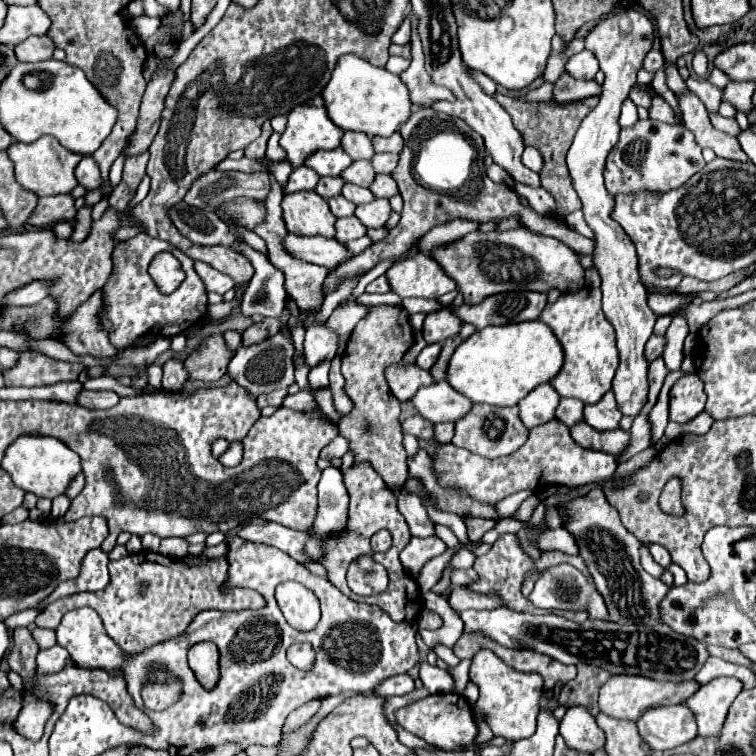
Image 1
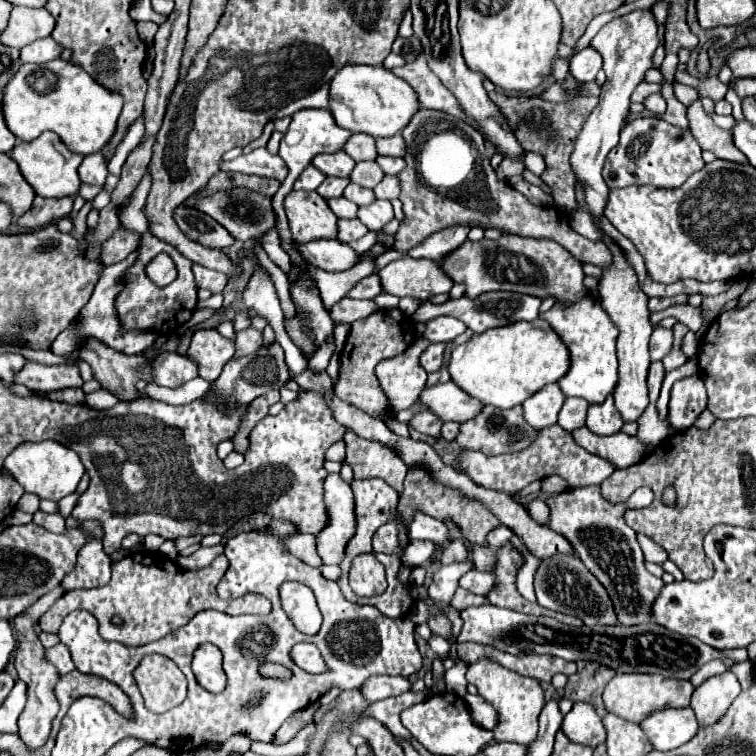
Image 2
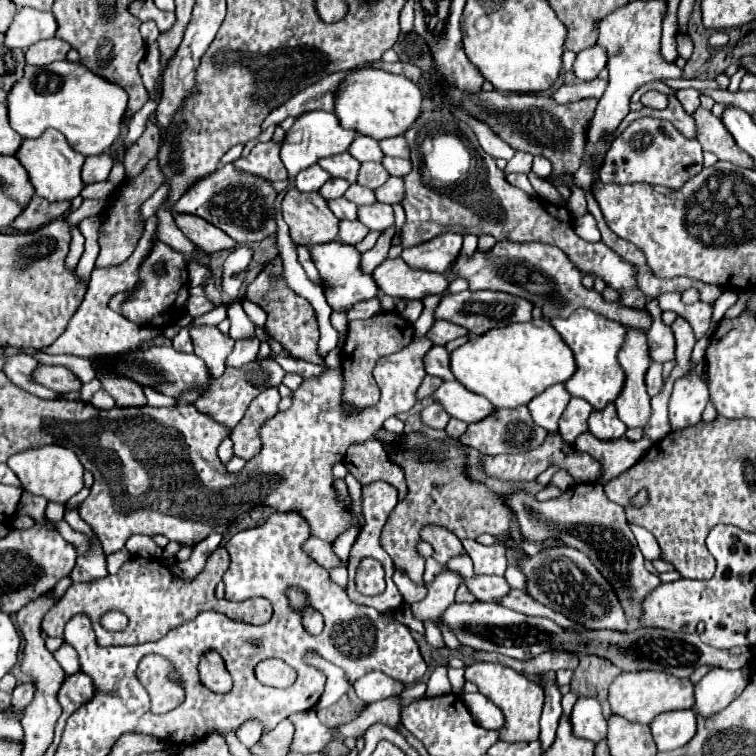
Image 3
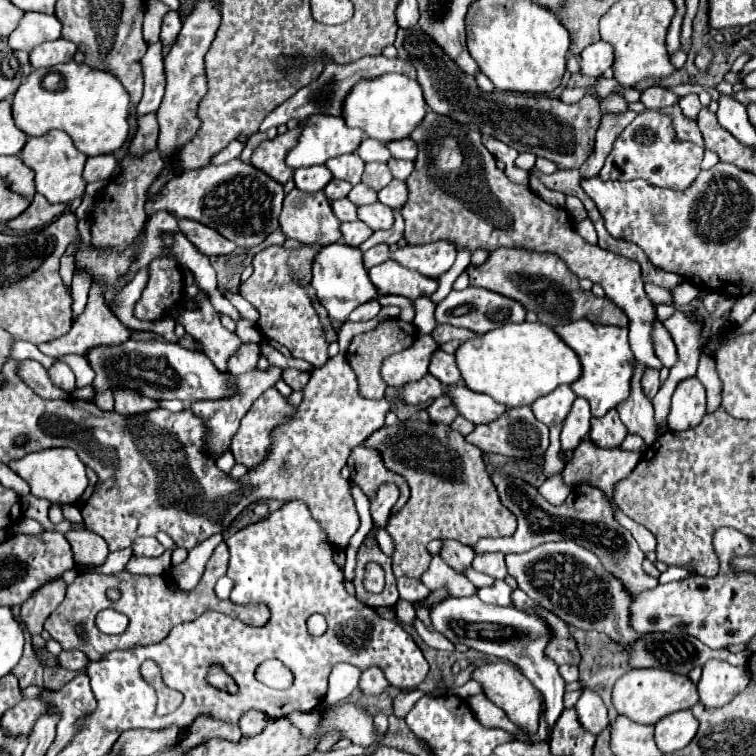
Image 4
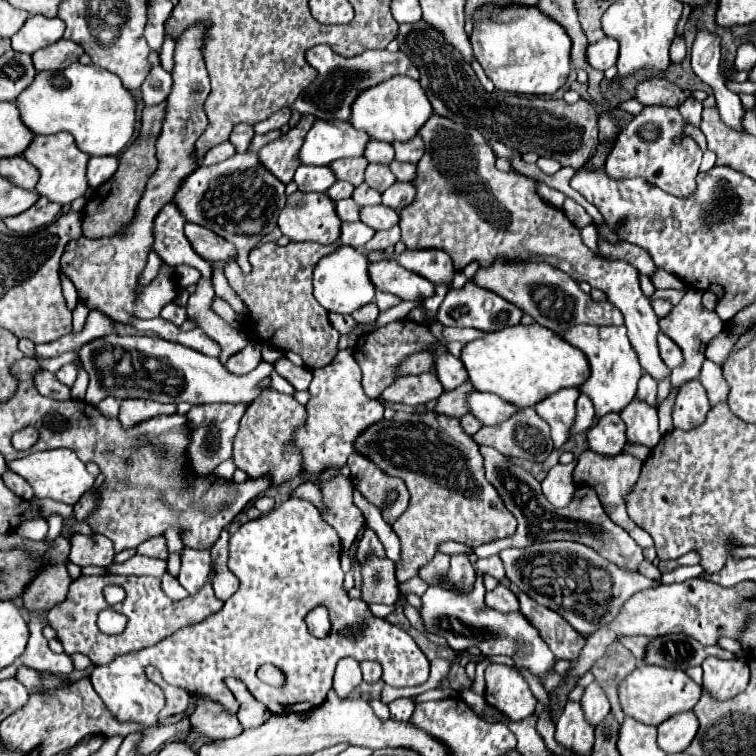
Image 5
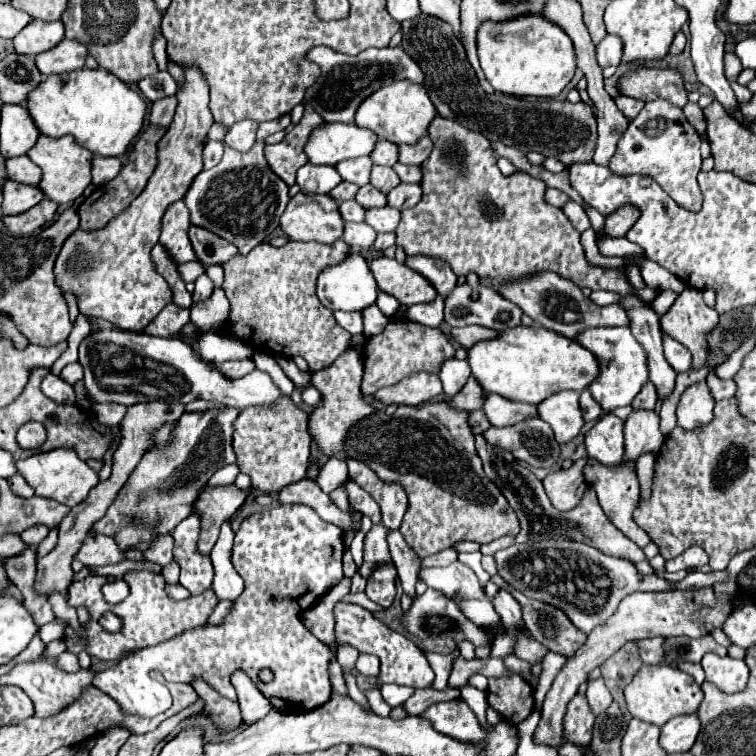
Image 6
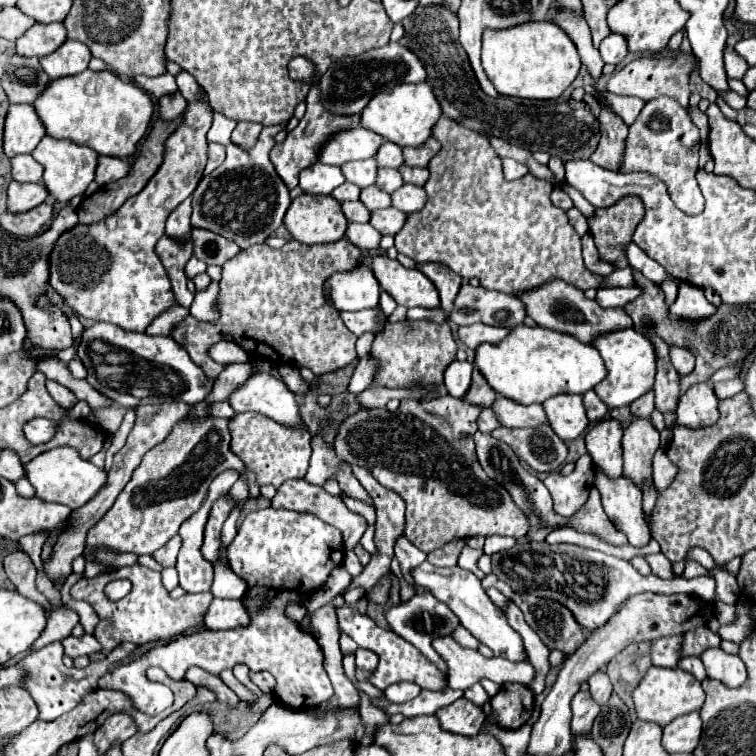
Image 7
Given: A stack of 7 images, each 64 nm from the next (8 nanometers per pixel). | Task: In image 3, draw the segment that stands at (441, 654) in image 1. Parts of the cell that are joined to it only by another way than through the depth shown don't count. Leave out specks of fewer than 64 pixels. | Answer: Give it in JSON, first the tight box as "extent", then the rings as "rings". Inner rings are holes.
{"extent":[424,620,444,648],"rings":[[[424,620],[424,636],[426,636],[426,640],[428,640],[434,648],[444,648],[442,632],[440,632],[440,628],[434,624],[434,620]]]}

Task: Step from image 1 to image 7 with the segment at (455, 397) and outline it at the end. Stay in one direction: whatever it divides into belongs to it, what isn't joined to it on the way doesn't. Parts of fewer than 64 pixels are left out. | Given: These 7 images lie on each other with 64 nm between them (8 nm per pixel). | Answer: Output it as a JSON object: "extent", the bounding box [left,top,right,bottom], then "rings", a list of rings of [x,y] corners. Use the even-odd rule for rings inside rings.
{"extent":[492,396,548,428],"rings":[[[500,396],[492,404],[492,410],[496,412],[502,426],[508,426],[508,428],[536,428],[540,424],[548,424],[542,404],[524,406]]]}

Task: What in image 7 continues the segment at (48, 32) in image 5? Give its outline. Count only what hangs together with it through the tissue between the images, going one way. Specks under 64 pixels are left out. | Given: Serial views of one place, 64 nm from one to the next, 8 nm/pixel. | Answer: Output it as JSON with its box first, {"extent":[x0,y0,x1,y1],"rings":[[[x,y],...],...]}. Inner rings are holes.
{"extent":[16,22,66,58],"rings":[[[54,22],[54,24],[36,24],[22,38],[16,40],[16,46],[20,56],[42,58],[56,52],[64,42],[66,42],[66,28],[64,24]]]}

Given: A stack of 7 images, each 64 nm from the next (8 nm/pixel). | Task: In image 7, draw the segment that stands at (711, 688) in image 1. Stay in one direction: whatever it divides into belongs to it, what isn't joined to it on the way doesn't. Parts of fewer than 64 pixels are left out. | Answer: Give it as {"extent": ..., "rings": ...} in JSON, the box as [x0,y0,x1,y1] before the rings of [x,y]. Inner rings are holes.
{"extent":[702,648,746,688],"rings":[[[722,648],[704,650],[702,652],[702,662],[706,666],[708,676],[724,682],[726,686],[738,688],[746,680],[744,662],[738,656],[734,656],[734,654],[726,654]]]}

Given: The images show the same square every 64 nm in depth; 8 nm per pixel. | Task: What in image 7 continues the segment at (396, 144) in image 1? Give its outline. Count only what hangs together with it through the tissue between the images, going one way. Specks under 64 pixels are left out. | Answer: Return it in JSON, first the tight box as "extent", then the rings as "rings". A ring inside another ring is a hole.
{"extent":[404,138,440,168],"rings":[[[430,138],[420,148],[404,148],[404,158],[406,158],[408,166],[426,168],[428,160],[432,160],[432,156],[436,156],[436,152],[440,152],[440,142],[434,140],[434,138]]]}

